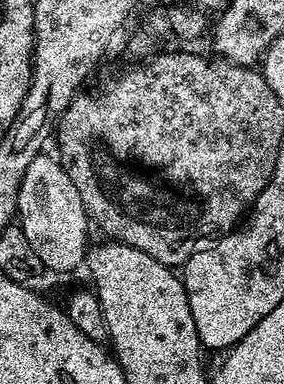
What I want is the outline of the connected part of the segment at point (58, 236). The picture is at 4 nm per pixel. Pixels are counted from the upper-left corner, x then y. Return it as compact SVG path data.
M43 153L35 157L23 175L19 185L16 212L18 224L26 235L30 247L39 257L44 258L45 270L68 273L71 269L81 268L90 248L88 229L90 218L82 203L82 195L66 174L64 166L55 157Z

